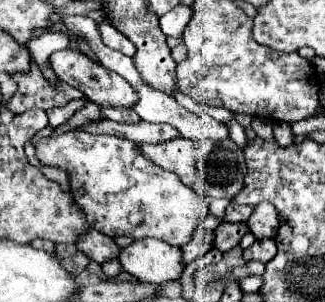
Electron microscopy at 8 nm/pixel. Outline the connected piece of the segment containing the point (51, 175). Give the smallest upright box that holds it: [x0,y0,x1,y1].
[41,166,69,192]

